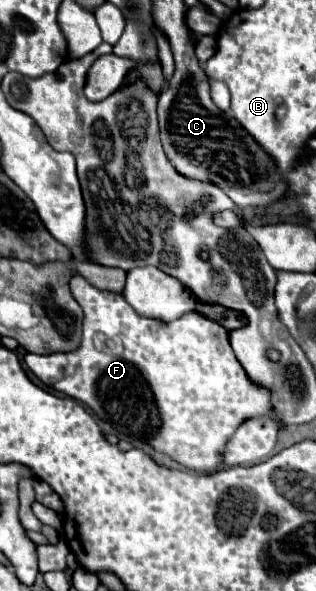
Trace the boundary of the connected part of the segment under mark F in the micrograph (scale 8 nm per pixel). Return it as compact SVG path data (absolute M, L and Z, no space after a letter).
M84 278L70 280L70 292L84 310L82 344L74 352L54 352L48 356L26 354L28 368L54 390L90 406L98 418L106 420L122 434L136 434L156 452L196 472L214 472L222 464L222 450L236 426L244 418L270 412L268 390L252 384L244 368L232 354L228 332L214 320L188 312L174 322L142 318L122 294L100 290Z

